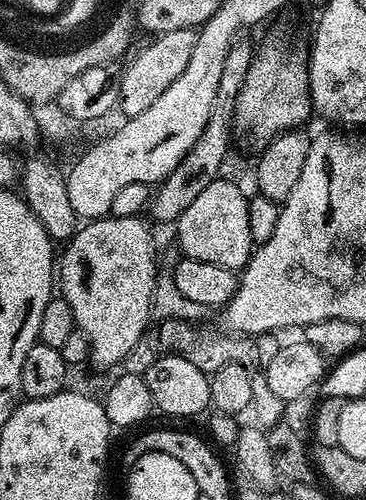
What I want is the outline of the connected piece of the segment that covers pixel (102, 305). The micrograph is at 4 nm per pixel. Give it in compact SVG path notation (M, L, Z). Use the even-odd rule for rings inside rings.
M108 215L102 217L100 220L91 220L83 223L74 236L65 241L63 250L60 252L60 267L56 272L56 280L60 285L62 284L62 292L60 292L61 299L68 302L68 306L72 306L72 318L74 319L75 329L78 329L87 336L90 343L89 363L94 363L98 368L110 368L113 364L121 365L125 361L129 352L135 351L139 347L138 343L142 340L142 335L146 332L146 323L150 320L150 300L152 304L152 297L156 292L156 281L159 279L158 273L158 256L154 253L154 236L150 233L152 227L149 219L142 216L133 216L132 218L116 218L115 216Z

